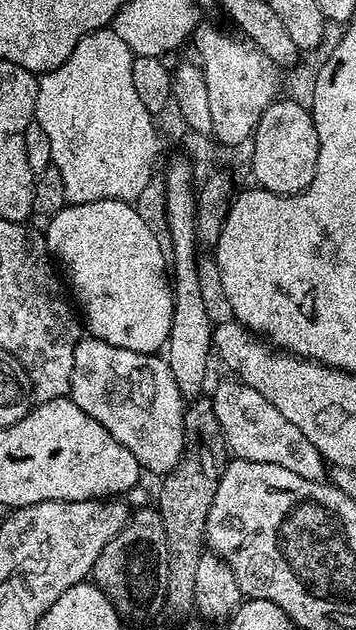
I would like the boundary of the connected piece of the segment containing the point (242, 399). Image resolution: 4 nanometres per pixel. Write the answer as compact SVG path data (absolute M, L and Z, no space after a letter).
M241 380L222 382L212 393L216 420L220 420L220 432L224 432L226 449L234 458L243 458L264 464L280 464L280 468L288 468L288 472L296 472L296 476L304 476L304 480L313 478L322 480L327 477L328 463L312 443L308 436L296 428L281 414L256 388L248 388Z

